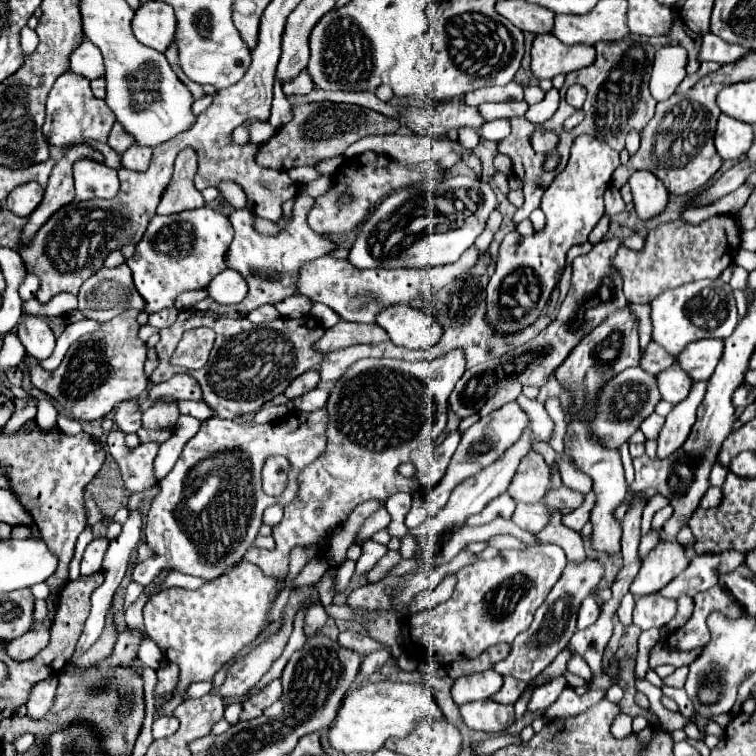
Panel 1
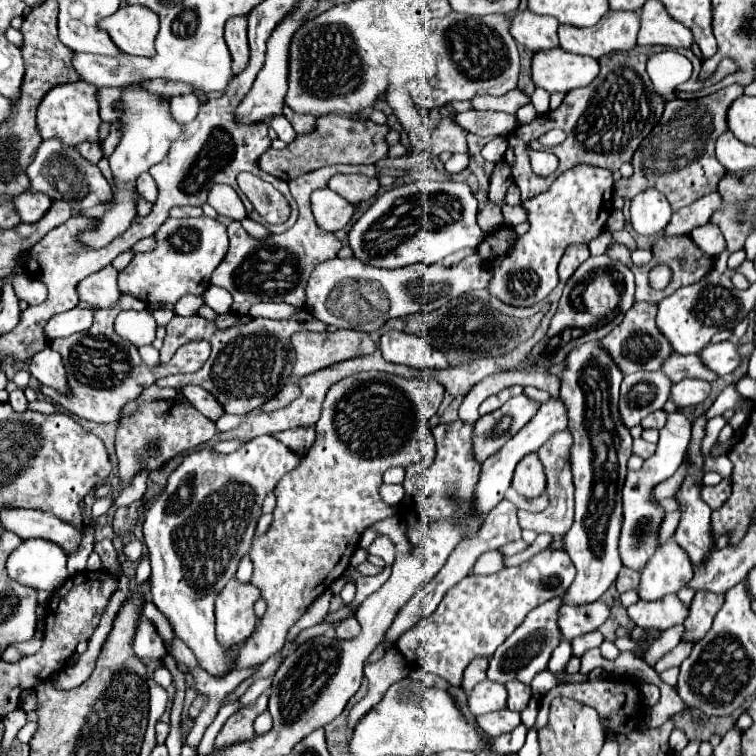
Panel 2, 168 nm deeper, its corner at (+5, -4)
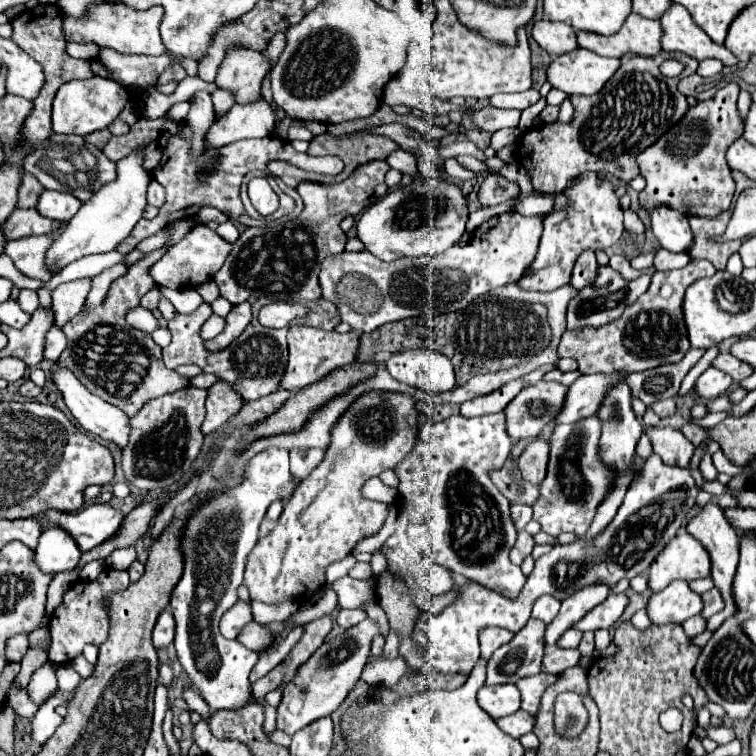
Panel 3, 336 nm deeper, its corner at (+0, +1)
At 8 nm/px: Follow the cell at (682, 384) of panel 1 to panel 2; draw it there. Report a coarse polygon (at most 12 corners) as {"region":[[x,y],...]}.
{"region":[[701,379],[673,383],[671,401],[683,409],[705,401],[711,385]]}

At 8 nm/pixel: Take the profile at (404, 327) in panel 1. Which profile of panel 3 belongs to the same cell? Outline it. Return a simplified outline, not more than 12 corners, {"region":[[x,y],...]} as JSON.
{"region":[[434,350],[386,360],[394,380],[430,396],[456,388],[450,360]]}

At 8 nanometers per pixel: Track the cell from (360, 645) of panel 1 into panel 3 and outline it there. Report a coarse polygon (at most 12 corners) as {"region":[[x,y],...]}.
{"region":[[340,610],[336,622],[342,628],[356,626],[366,614],[362,610]]}

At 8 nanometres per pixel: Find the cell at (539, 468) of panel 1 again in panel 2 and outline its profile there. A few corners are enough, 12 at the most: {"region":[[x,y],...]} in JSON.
{"region":[[537,453],[525,457],[513,489],[535,499],[545,493],[545,473]]}

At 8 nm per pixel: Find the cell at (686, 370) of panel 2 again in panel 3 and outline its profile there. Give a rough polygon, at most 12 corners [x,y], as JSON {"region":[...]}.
{"region":[[720,354],[712,366],[722,368],[734,382],[754,372],[750,364],[732,354]]}

